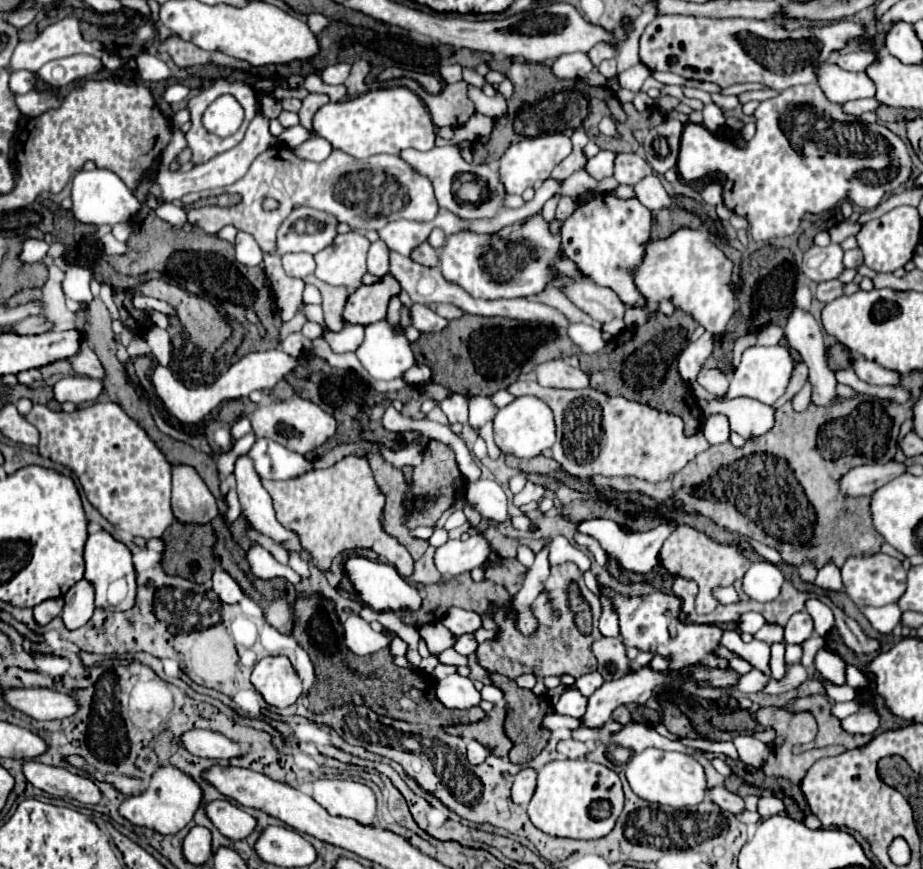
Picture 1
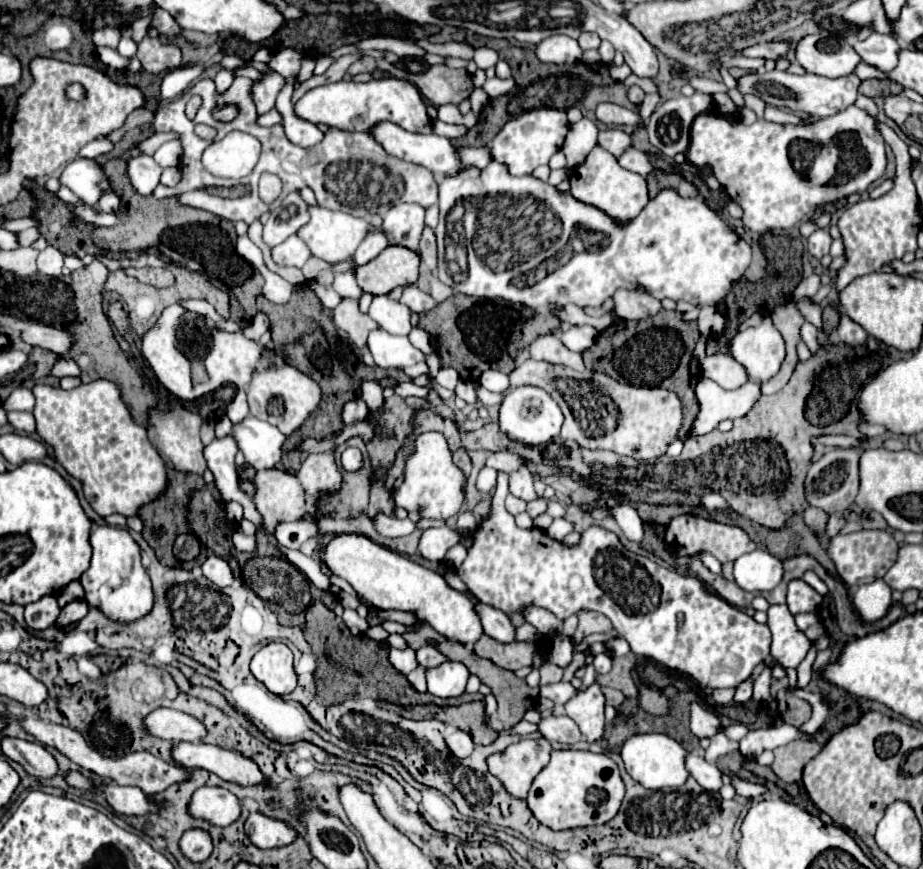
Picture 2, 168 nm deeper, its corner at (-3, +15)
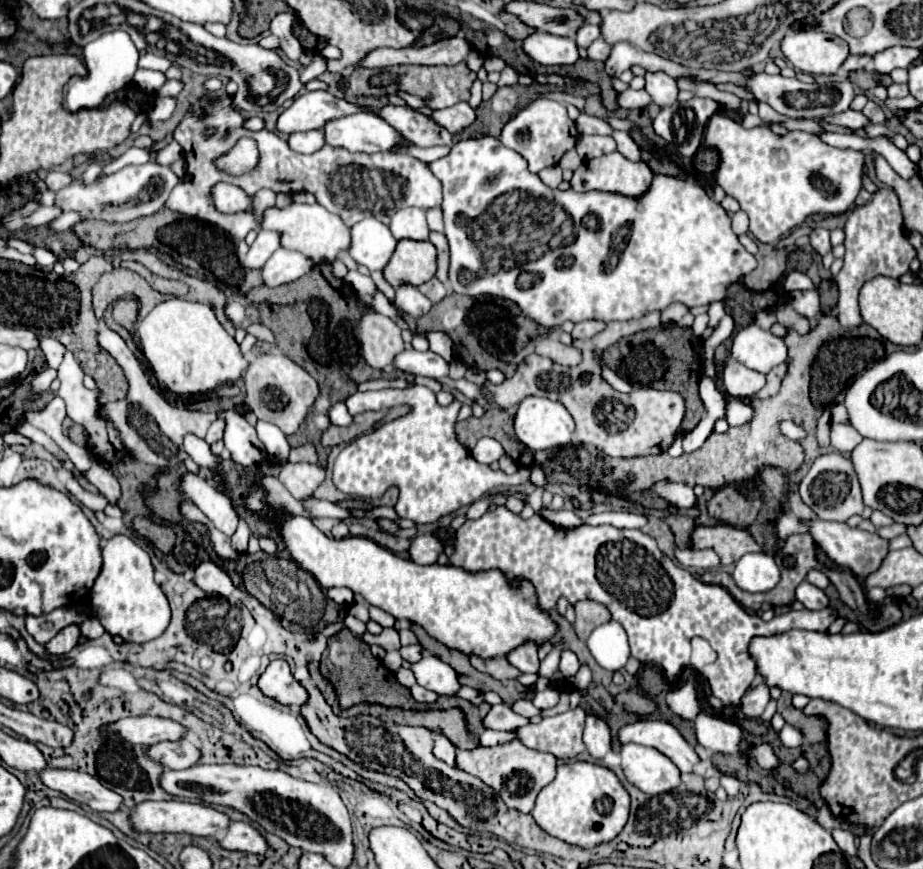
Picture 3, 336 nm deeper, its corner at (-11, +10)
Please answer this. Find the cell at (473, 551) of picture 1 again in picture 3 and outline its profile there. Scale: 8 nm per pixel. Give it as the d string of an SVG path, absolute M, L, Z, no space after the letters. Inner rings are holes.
M418 535L410 545L410 559L418 565L434 565L444 553L444 543L438 535Z

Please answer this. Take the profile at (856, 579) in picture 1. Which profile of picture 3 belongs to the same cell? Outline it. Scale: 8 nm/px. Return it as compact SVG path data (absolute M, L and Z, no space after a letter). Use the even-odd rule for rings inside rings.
M808 521L810 535L814 537L816 545L842 569L848 569L852 575L856 575L860 581L866 581L868 575L880 569L882 561L888 555L888 541L882 539L878 533L868 533L862 529L852 529L846 523L834 523L834 521Z

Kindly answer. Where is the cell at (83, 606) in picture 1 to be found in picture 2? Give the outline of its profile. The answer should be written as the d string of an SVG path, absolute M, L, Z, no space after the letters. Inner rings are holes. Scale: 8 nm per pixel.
M70 602L68 606L62 608L58 620L56 620L56 628L64 628L68 624L74 624L74 622L80 622L84 616L88 614L88 604L86 602Z

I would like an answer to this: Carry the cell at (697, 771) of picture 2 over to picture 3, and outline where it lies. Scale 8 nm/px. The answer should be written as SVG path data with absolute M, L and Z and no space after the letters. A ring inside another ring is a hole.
M636 721L620 729L618 739L622 743L640 743L662 751L670 757L682 773L694 773L694 765L700 763L694 747L690 747L684 737L666 721Z

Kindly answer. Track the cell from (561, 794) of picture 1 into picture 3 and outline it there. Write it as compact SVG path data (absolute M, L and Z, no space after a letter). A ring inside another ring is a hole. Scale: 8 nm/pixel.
M586 761L558 765L556 779L540 791L532 809L532 817L546 833L586 849L614 839L626 825L628 813L630 795L616 773L608 767Z

